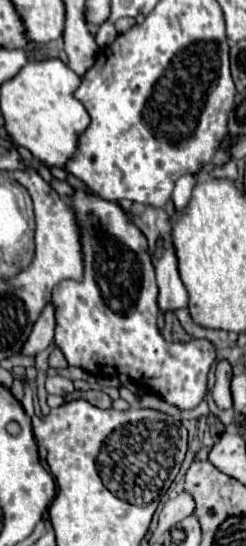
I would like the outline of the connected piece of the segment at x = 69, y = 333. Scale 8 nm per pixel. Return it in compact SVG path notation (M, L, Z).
M74 188L74 194L70 198L70 206L74 210L78 232L80 232L80 246L82 246L82 256L84 256L84 278L80 282L76 282L76 280L62 280L52 290L50 304L54 306L54 312L56 312L56 332L54 332L56 348L60 348L64 352L64 356L80 356L80 368L86 370L86 372L92 372L96 376L118 376L120 370L122 370L122 374L126 374L130 380L134 380L136 384L144 386L152 394L162 396L168 404L174 404L174 406L184 408L184 410L196 408L204 400L204 396L206 396L206 374L210 370L210 364L216 360L216 352L214 352L214 348L212 348L212 344L208 340L190 340L186 344L172 344L172 342L166 342L162 338L162 334L158 330L158 304L156 304L158 286L156 286L156 280L154 280L154 266L152 266L152 258L150 258L144 234L136 228L136 224L128 218L128 214L116 202L102 200L96 194L90 194L90 192L84 192L80 188Z

